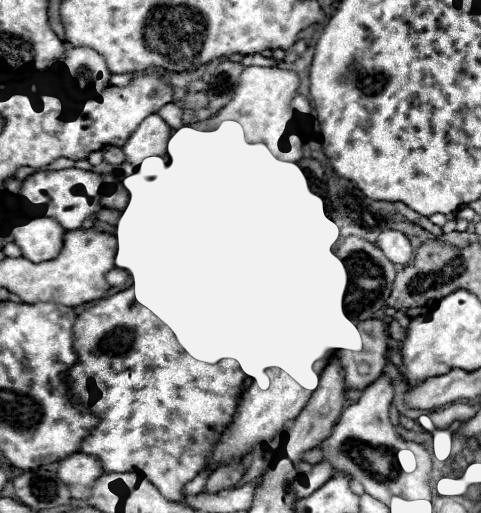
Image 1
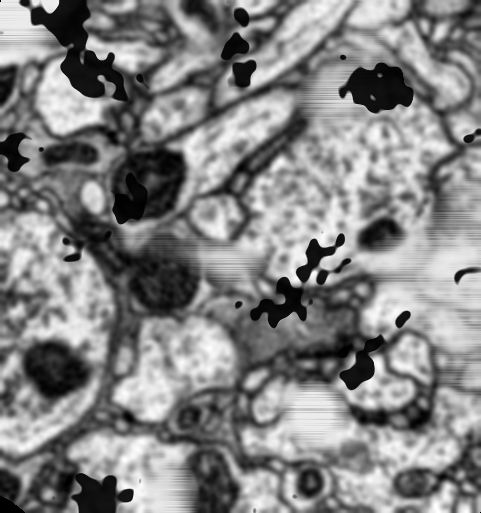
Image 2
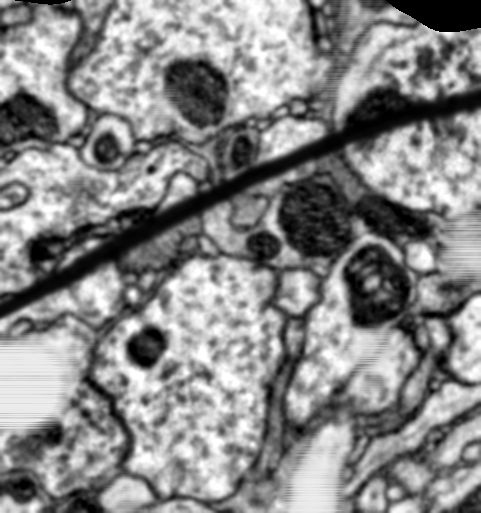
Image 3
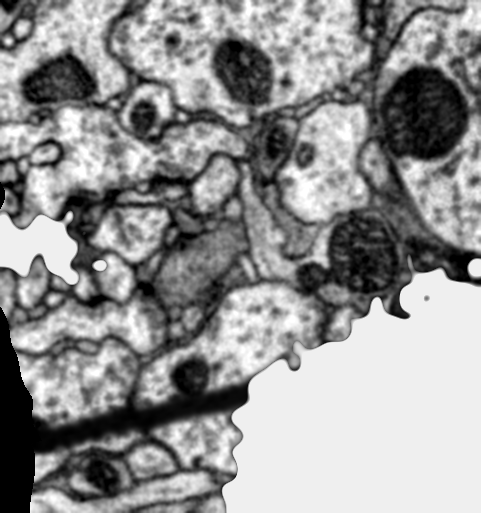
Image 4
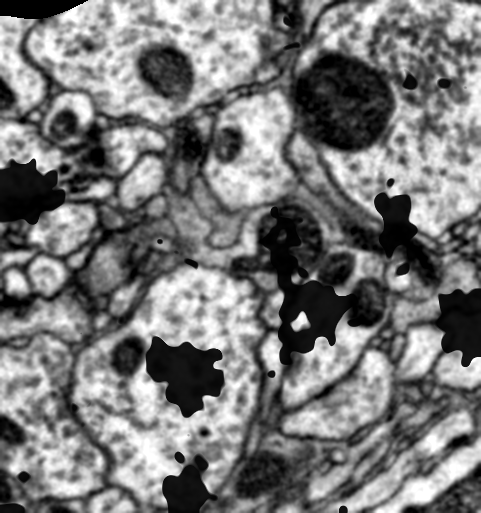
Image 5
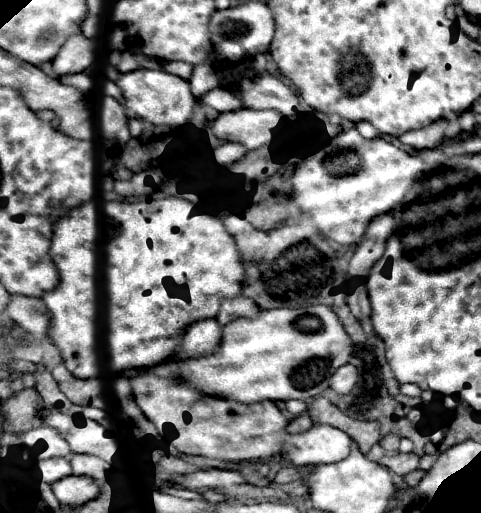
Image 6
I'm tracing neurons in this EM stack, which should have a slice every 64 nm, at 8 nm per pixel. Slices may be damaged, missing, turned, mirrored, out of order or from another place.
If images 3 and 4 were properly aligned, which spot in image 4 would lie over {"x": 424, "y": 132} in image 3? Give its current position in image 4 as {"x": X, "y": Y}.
{"x": 478, "y": 174}

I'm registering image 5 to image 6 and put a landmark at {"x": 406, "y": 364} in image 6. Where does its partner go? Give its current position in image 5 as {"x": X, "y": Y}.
{"x": 429, "y": 220}

